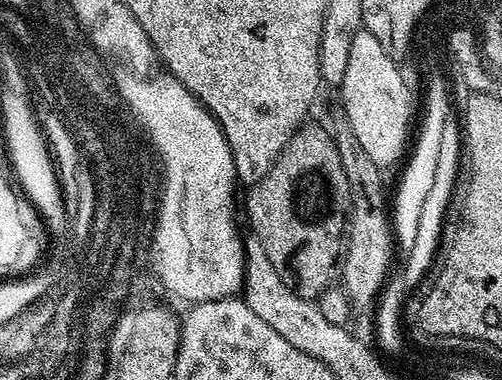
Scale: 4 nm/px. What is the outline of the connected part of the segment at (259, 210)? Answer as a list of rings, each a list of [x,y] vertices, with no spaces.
[[[303,123],[294,133],[268,174],[264,174],[260,182],[249,185],[246,216],[250,219],[249,231],[258,239],[260,246],[264,246],[264,254],[268,254],[268,262],[276,266],[276,274],[280,274],[283,282],[305,300],[317,301],[322,291],[339,279],[340,265],[347,247],[351,199],[348,177],[329,127],[322,125],[321,128],[310,123]]]

